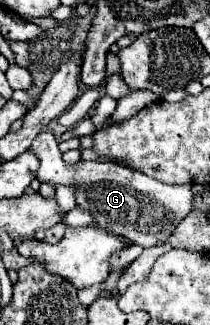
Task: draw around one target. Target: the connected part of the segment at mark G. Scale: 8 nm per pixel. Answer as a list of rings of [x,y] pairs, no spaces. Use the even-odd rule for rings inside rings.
[[[41,132],[35,136],[29,152],[39,158],[37,180],[51,186],[75,186],[77,206],[87,210],[95,222],[115,234],[129,238],[133,244],[143,248],[155,246],[159,240],[167,240],[177,224],[187,216],[191,210],[193,190],[191,184],[171,186],[163,184],[155,178],[149,178],[141,172],[135,172],[127,166],[113,164],[113,162],[85,162],[79,160],[75,164],[67,164],[63,154],[57,146],[57,140],[49,132]]]

